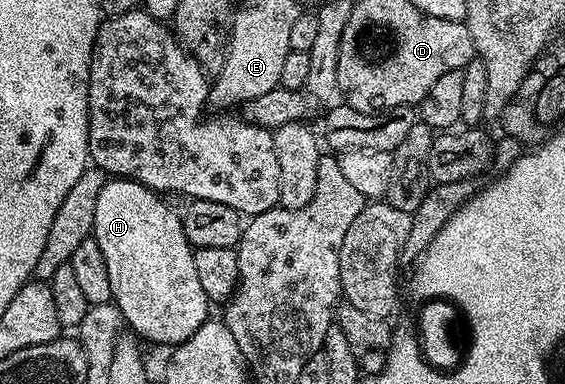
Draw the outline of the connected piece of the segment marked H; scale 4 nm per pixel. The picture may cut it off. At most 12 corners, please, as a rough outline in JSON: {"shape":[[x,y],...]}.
{"shape":[[110,180],[92,236],[139,339],[211,317],[179,211]]}

